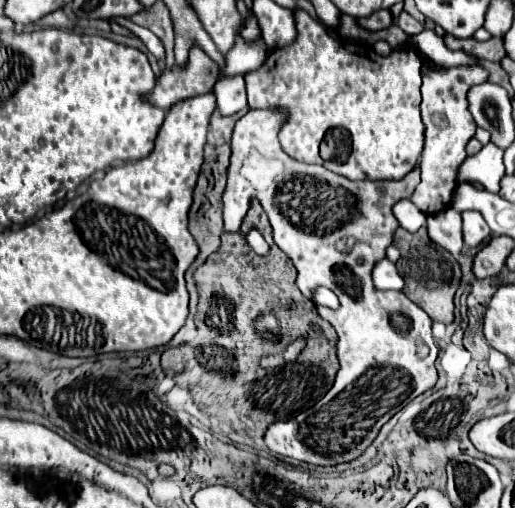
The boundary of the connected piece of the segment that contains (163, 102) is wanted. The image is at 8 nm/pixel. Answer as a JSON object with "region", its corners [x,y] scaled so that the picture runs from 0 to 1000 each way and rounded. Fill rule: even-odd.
{"region":[[[375,91],[367,98],[363,130],[320,138],[305,157],[301,177],[289,185],[289,201],[309,213],[332,213],[351,197],[410,181],[423,144],[421,126],[390,94]]]}

